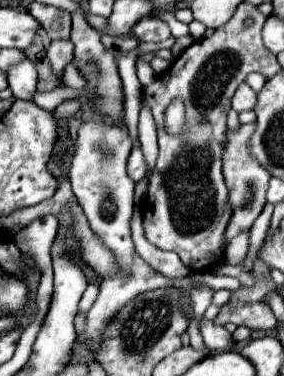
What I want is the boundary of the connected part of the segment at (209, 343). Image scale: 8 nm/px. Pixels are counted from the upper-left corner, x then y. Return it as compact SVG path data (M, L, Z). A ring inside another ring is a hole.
M200 321L200 331L204 337L204 345L212 351L226 351L226 349L234 347L232 333L228 333L220 325L214 325L212 321Z

